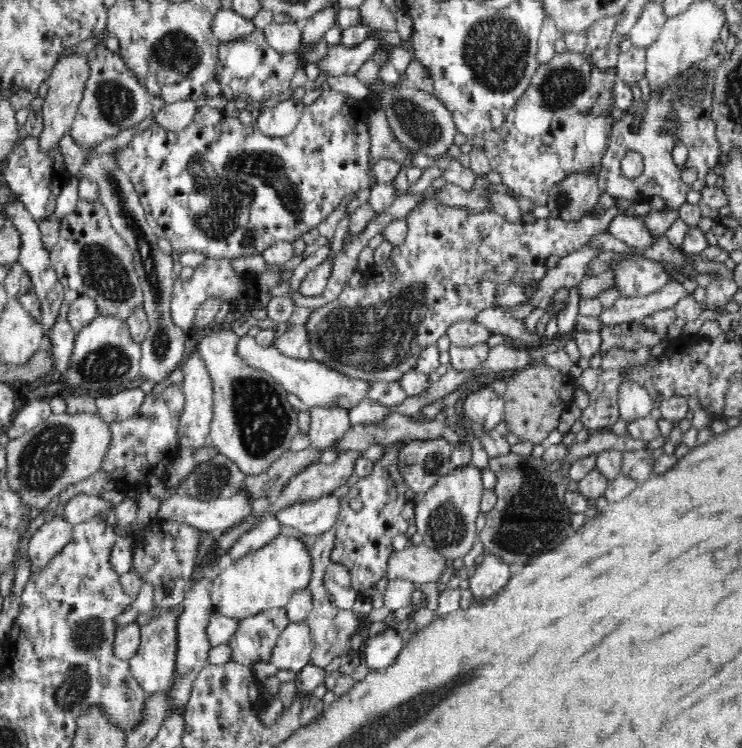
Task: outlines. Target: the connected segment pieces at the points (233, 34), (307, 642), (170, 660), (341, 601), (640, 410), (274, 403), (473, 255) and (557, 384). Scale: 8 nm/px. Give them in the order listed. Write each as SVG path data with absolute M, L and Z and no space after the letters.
M220 8L210 22L210 31L221 44L242 40L248 34L252 34L254 30L252 20L240 17L230 8Z
M306 622L290 623L278 637L270 662L278 669L300 672L311 664L314 645Z
M179 608L172 610L172 614L164 615L160 619L148 621L140 627L140 642L136 654L129 658L129 669L133 677L147 694L165 692L171 685L175 671L176 652L176 618Z
M330 563L322 577L322 584L329 599L340 609L351 610L357 591L351 587L349 570L345 566Z
M634 379L622 381L616 390L616 397L619 416L626 422L650 415L650 411L655 405L647 390Z
M221 327L219 330L202 330L196 346L199 357L204 362L213 386L214 414L211 420L210 442L220 453L236 462L240 470L256 477L262 474L277 458L280 458L290 446L294 434L298 432L299 411L288 402L288 391L264 371L254 370L237 358L235 353L239 337L232 331Z
M422 200L420 204L416 205L405 214L404 220L407 224L405 241L399 247L393 248L389 260L377 265L374 264L364 271L356 270L349 278L348 282L346 282L346 286L344 286L344 290L342 290L338 298L335 298L328 304L320 305L308 316L308 320L306 320L306 323L303 325L307 330L309 338L311 358L325 364L328 368L336 370L336 372L348 378L364 381L396 382L407 370L415 368L421 350L424 350L427 346L436 344L440 336L447 334L450 325L460 321L474 320L476 314L478 314L480 310L494 305L496 302L496 288L498 284L512 282L526 290L527 285L531 284L531 282L538 283L548 270L546 262L549 256L556 255L563 257L587 245L588 242L591 242L592 238L595 238L598 234L607 232L608 224L610 224L612 217L622 210L623 205L619 204L608 209L603 209L598 212L598 214L584 215L581 219L564 220L563 218L552 218L549 216L546 219L536 219L536 222L531 224L525 223L522 220L510 222L504 215L494 213L492 210L484 210L478 214L472 214L466 206L450 207L442 203L437 203L435 200L428 200L428 202Z
M542 362L529 365L524 370L517 370L505 381L505 424L509 432L521 440L530 440L534 444L542 443L548 434L558 426L562 412L571 404L569 391L566 386L574 386L574 380L559 370L550 368Z

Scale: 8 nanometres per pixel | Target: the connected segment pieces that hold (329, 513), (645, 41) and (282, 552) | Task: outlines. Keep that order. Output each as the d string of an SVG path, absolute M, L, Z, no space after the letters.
M326 494L322 498L305 499L290 503L276 511L280 526L291 526L312 538L330 530L337 524L341 502L338 496Z
M650 3L636 22L629 35L630 42L638 49L646 50L658 39L667 17L662 4Z
M280 534L266 546L222 570L212 586L214 610L242 620L268 609L285 608L292 594L309 588L312 564L312 554L302 540Z

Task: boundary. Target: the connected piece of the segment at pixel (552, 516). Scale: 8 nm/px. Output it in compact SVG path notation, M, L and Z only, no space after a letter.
M604 429L591 432L586 442L581 444L574 443L568 448L565 457L553 462L542 460L540 457L533 456L532 453L528 456L521 456L514 452L489 459L488 465L496 475L496 480L498 481L494 489L498 501L494 509L486 514L486 526L480 532L477 532L477 540L484 547L484 551L489 555L502 559L510 566L512 572L535 560L538 556L552 552L566 538L570 538L570 534L574 532L570 522L572 514L568 511L565 504L565 493L567 492L569 482L567 472L570 465L579 458L597 455L606 449L616 449L624 453L634 450L644 450L646 446L648 446L648 442L645 440L634 440L634 438L626 433L616 434L616 432L612 432L610 429Z

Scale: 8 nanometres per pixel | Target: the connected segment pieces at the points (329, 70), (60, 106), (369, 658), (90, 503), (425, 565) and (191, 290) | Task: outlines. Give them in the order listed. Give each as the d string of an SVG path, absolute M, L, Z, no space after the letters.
M374 31L356 46L331 46L328 57L318 63L320 73L329 76L355 75L367 60L373 58L382 41L378 32Z
M72 52L72 54L60 56L56 60L52 74L46 80L50 87L48 93L44 101L39 102L44 117L44 130L42 130L43 134L40 136L40 141L45 152L54 148L54 146L58 146L63 136L70 133L77 106L81 103L91 73L90 58L86 52Z
M388 627L381 634L368 636L363 644L363 662L366 662L369 670L384 670L398 660L404 645L404 640L396 629Z
M78 494L72 501L67 503L62 516L64 521L74 527L108 512L110 508L113 508L112 503L104 501L103 498Z
M425 543L395 550L388 562L389 579L403 578L418 584L437 583L446 573L447 559Z
M208 257L204 263L196 267L194 274L189 280L186 280L186 282L182 282L180 279L176 280L171 296L171 319L176 326L187 333L193 331L197 306L205 298L217 297L218 295L222 295L224 300L226 300L232 308L244 302L244 304L249 307L249 310L255 311L257 307L257 288L250 275L244 276L236 273L230 261L230 259L214 259Z

